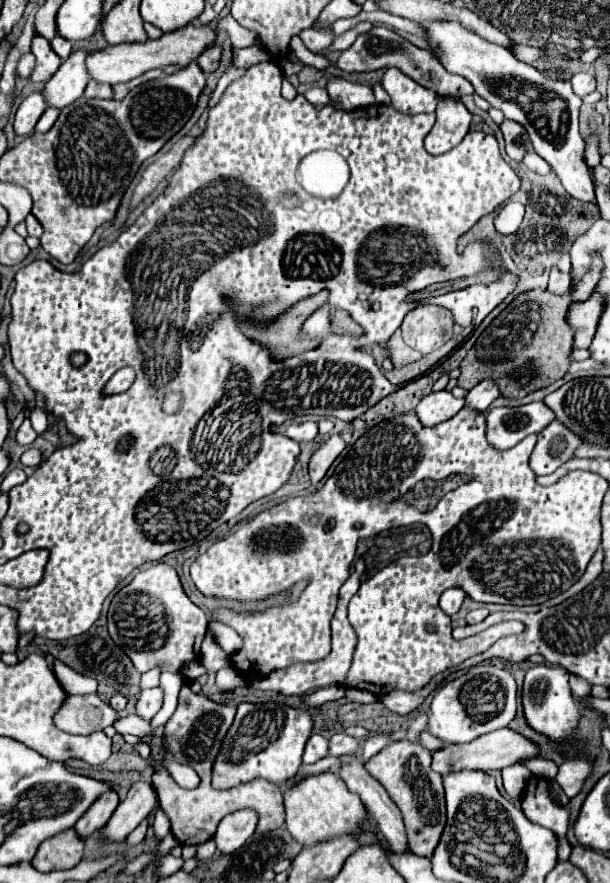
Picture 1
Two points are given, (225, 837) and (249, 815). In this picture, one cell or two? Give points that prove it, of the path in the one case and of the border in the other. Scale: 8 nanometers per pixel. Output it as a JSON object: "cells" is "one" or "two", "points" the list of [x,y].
{"cells":"one","points":[[227,829]]}

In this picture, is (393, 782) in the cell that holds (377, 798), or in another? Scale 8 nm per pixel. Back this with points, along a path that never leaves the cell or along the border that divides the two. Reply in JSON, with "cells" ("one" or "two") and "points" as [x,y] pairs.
{"cells":"two","points":[[365,763],[365,769],[383,785],[389,797],[401,810],[408,835],[410,852]]}

